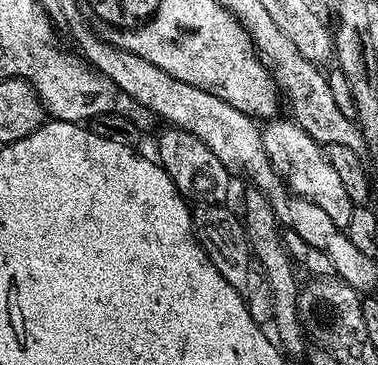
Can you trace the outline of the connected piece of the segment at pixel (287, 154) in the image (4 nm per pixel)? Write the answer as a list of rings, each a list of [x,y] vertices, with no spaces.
[[[275,119],[270,122],[268,129],[262,130],[263,146],[265,155],[269,155],[269,163],[274,167],[276,173],[283,179],[283,184],[297,197],[303,197],[307,201],[317,203],[329,219],[333,219],[335,226],[346,230],[350,223],[350,217],[354,215],[356,206],[352,205],[349,191],[345,189],[341,175],[336,169],[336,162],[326,157],[324,146],[314,141],[305,130],[296,125],[290,119],[279,121]]]

